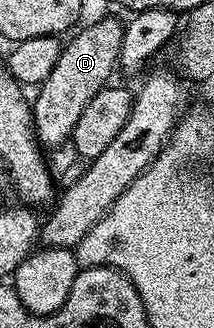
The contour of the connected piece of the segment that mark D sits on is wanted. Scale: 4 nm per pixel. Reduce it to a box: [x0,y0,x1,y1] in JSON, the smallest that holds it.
[32,18,125,147]

